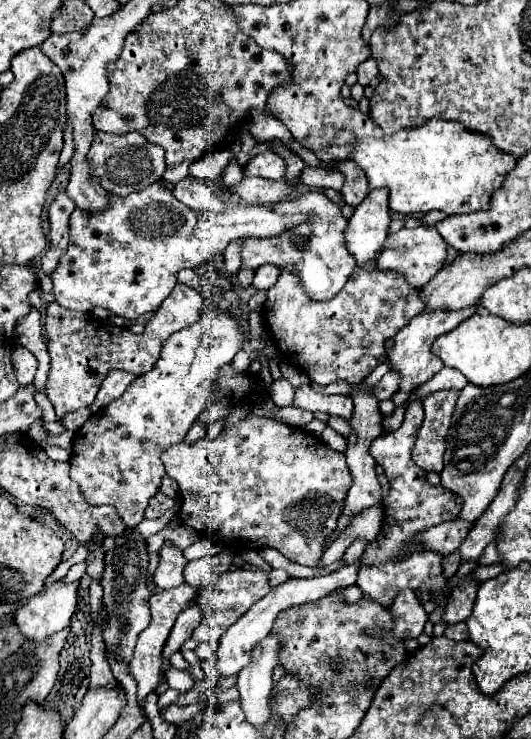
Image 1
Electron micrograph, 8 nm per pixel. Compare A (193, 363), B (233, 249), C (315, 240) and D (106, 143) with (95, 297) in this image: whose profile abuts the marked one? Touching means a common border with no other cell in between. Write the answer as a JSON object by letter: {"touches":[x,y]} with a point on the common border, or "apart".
{"A":"apart","B":{"touches":[230,242]},"C":{"touches":[280,232]},"D":{"touches":[135,191]}}

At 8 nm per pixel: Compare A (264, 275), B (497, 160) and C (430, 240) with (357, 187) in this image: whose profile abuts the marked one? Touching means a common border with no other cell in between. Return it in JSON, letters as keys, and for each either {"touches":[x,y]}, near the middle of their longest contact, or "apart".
{"A":"apart","B":{"touches":[360,171]},"C":"apart"}

